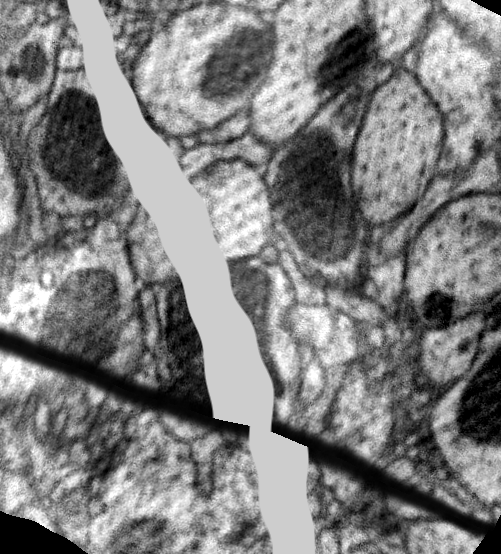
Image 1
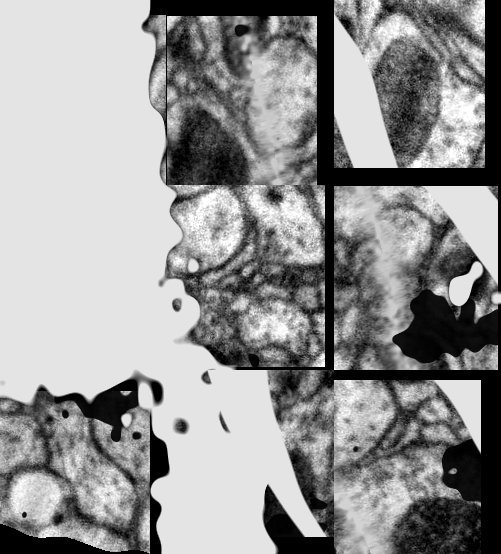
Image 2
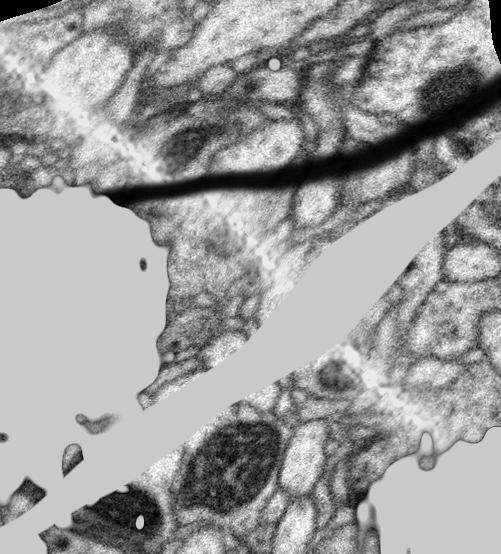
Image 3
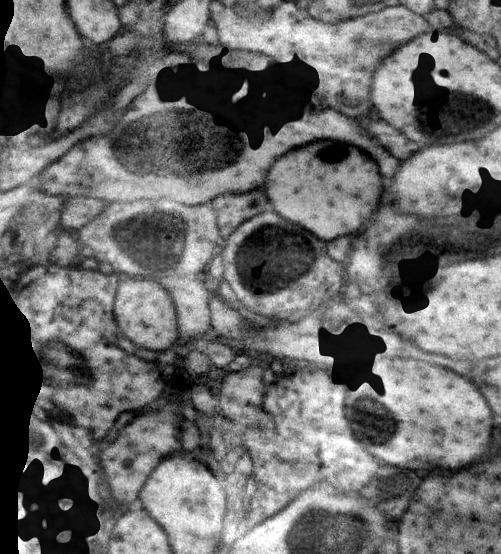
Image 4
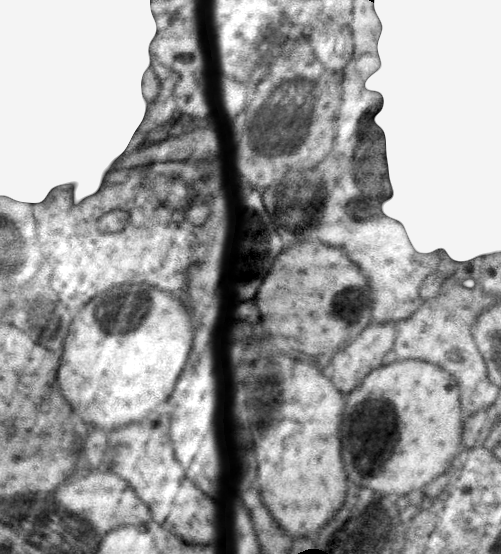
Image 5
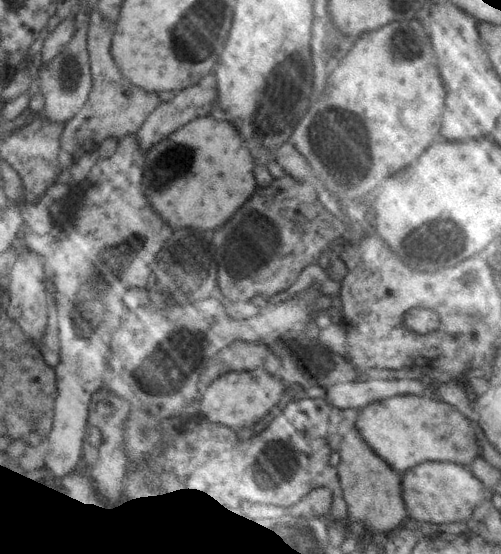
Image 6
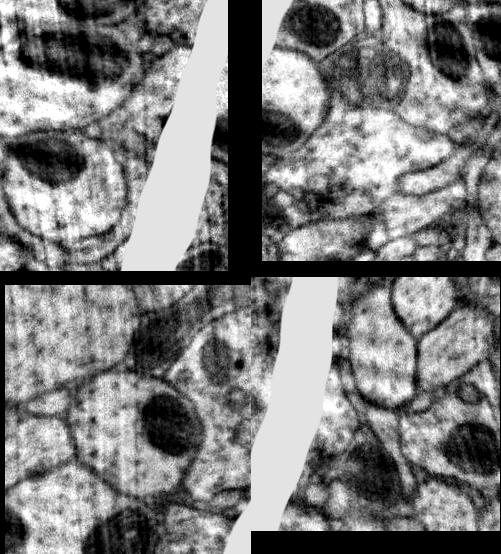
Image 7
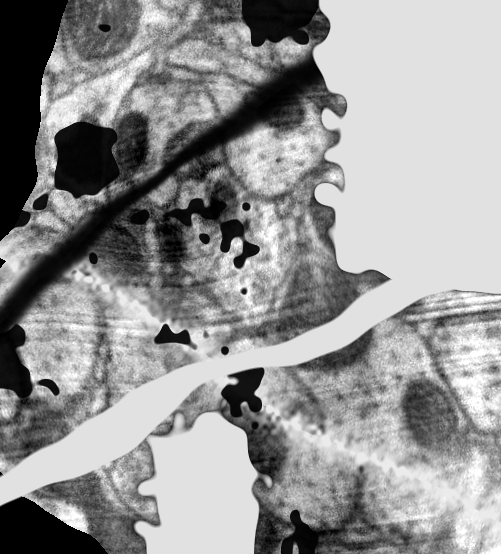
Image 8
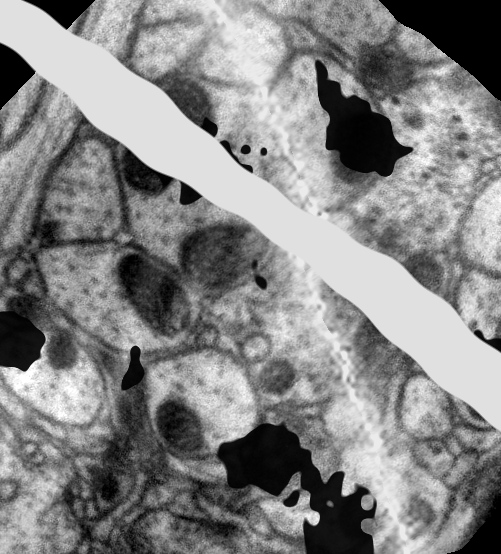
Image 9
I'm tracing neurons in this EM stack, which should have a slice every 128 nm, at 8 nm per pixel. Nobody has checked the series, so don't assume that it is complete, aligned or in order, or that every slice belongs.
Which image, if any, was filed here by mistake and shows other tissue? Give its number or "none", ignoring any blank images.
3

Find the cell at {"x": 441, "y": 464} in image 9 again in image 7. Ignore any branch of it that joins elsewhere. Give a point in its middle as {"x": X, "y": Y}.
{"x": 469, "y": 441}

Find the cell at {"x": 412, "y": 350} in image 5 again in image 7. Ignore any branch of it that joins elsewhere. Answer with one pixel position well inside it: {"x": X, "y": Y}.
{"x": 210, "y": 214}

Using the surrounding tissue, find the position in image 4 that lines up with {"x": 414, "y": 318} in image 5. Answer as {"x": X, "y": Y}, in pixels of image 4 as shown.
{"x": 324, "y": 93}

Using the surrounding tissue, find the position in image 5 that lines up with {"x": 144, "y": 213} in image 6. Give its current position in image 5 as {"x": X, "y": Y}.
{"x": 359, "y": 237}

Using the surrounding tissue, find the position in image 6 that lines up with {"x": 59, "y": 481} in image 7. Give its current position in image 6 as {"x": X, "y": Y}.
{"x": 425, "y": 122}

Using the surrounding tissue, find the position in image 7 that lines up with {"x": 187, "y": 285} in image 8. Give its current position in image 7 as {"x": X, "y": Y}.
{"x": 301, "y": 495}

